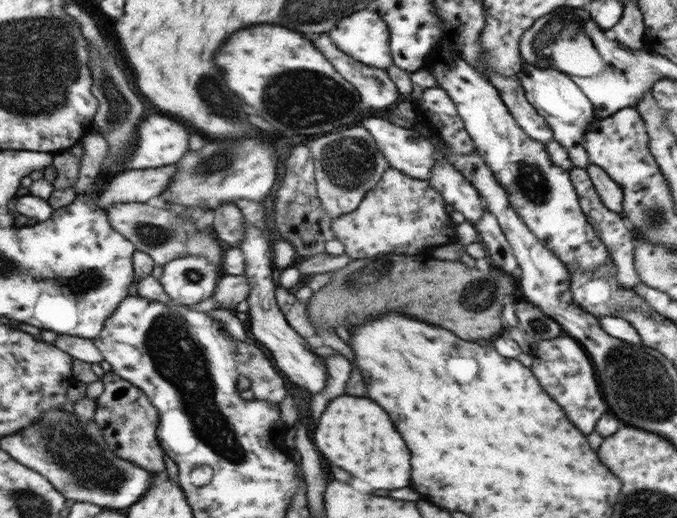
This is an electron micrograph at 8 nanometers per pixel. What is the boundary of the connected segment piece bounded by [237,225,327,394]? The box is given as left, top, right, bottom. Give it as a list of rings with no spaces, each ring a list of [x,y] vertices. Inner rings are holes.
[[[245,225],[243,238],[237,247],[245,263],[243,275],[249,281],[249,292],[247,292],[245,299],[248,305],[246,313],[250,317],[249,330],[251,334],[263,348],[269,350],[271,358],[275,361],[275,366],[287,376],[288,380],[305,388],[309,394],[319,394],[325,388],[325,380],[327,380],[326,360],[311,352],[307,341],[287,324],[285,317],[279,312],[274,297],[275,286],[271,281],[271,251],[262,230]]]

